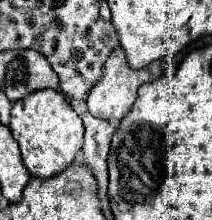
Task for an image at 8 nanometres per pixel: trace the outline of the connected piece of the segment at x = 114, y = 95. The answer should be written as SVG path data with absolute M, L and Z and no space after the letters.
M120 46L114 48L114 52L110 52L110 56L106 58L106 64L102 66L102 76L100 76L100 80L98 80L96 86L88 92L86 102L88 102L90 114L96 116L96 118L112 120L112 122L122 120L122 118L128 114L128 110L132 108L134 100L136 100L136 90L138 90L144 82L154 82L154 80L158 80L160 76L162 76L162 62L160 62L160 60L152 62L150 66L146 66L146 68L142 68L142 70L132 70L132 68L128 66L128 62L126 62L124 50L122 50Z

